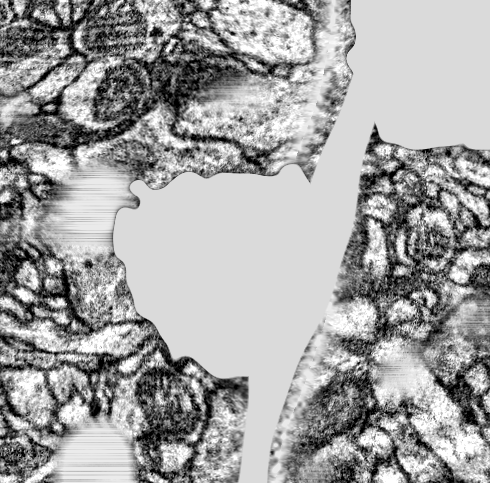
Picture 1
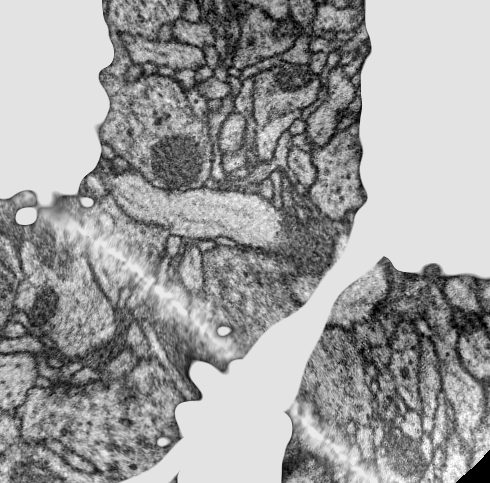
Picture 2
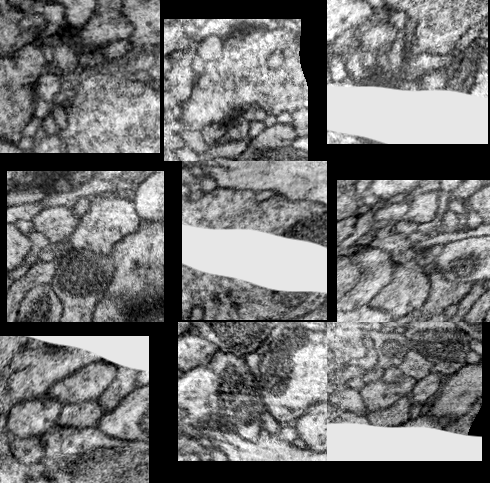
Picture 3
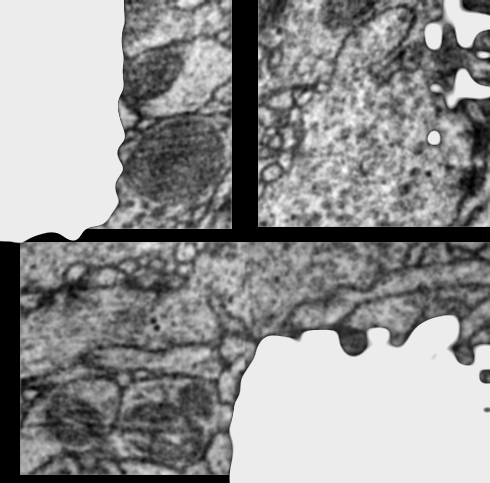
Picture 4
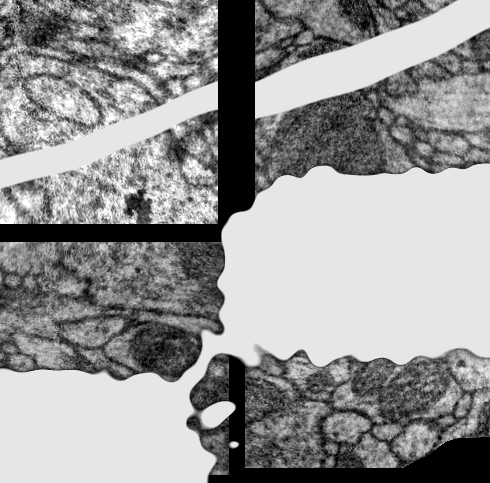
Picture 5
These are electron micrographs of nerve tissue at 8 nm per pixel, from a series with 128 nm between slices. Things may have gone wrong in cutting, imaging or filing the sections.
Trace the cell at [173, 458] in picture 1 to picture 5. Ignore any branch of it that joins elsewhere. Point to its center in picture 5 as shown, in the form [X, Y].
[319, 372]

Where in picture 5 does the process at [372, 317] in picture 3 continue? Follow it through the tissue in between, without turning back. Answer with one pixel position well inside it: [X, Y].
[413, 445]

